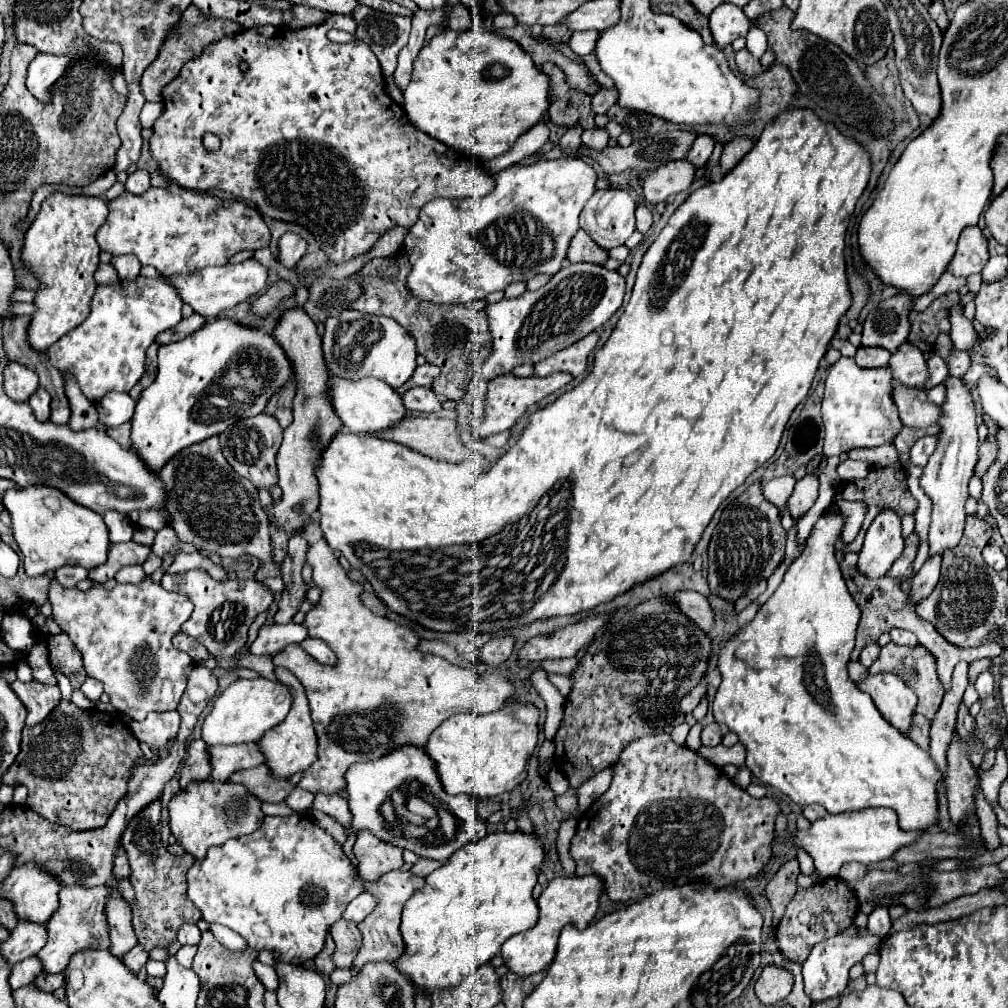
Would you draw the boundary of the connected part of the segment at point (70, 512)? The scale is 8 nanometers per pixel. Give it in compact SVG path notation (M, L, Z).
M50 485L8 489L2 503L12 517L12 535L20 547L20 553L24 555L26 575L36 577L64 565L82 565L86 569L94 569L106 561L110 541L102 517L92 509L68 499L60 489Z

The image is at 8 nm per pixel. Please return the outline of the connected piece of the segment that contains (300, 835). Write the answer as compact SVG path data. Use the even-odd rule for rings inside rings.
M296 813L290 817L264 817L258 831L210 849L208 857L196 861L188 871L188 897L200 909L202 919L234 929L246 939L248 947L268 949L278 961L292 965L304 965L324 949L330 927L342 919L346 905L360 891L364 891L364 885L342 845L312 819Z

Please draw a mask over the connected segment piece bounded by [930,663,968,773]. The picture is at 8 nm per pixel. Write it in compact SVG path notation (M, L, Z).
M958 663L954 667L952 687L946 693L936 717L932 719L930 755L942 773L946 773L946 749L950 745L950 739L954 737L954 731L956 731L956 711L962 701L966 685L968 685L968 663Z

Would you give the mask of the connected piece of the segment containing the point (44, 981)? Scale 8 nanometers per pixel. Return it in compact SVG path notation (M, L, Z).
M58 973L58 975L38 975L34 979L34 985L38 989L42 989L42 991L48 991L48 993L56 991L62 983L64 983L64 975L62 973Z

